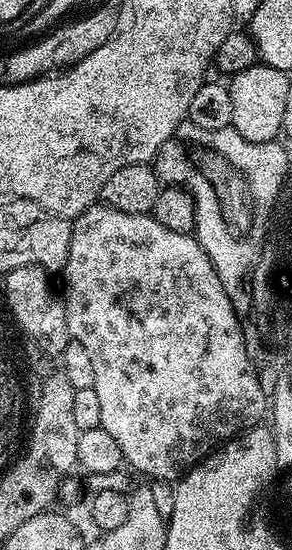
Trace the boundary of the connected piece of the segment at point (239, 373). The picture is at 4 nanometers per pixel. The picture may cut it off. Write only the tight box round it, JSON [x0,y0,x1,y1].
[63,203,267,482]

